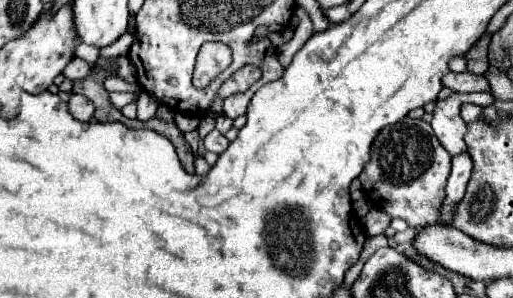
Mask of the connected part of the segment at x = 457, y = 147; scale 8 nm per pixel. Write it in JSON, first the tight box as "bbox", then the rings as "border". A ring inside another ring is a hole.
{"bbox":[431,91,495,157],"border":[[[492,91],[475,92],[468,94],[455,93],[447,99],[439,99],[433,111],[433,121],[431,127],[437,135],[437,139],[441,141],[441,145],[449,151],[451,157],[461,155],[467,151],[467,145],[463,141],[465,131],[467,131],[467,123],[459,117],[459,107],[461,103],[471,101],[478,103],[479,106],[485,107],[492,105],[495,101]]]}

